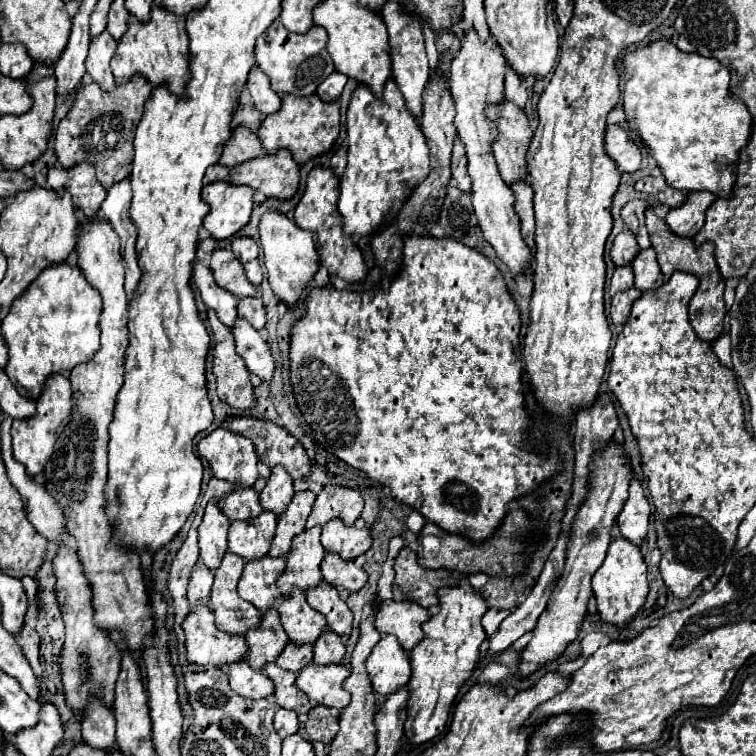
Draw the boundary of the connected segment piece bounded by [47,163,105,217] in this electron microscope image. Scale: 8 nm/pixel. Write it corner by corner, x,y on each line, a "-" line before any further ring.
77,163
71,169
51,167
51,171
47,173
47,185
53,189
65,187
73,195
75,205
87,217
93,217
105,199
105,189
95,179
95,169
91,167
91,163

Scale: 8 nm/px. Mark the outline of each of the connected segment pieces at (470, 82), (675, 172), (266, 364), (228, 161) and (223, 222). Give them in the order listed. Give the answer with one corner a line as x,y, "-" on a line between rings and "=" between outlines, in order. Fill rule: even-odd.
475,27
465,29
463,35
459,35
459,41
461,41
461,47
457,53
453,53
449,85
457,107
457,115
453,123
457,129
457,137
465,143
465,147
459,139
455,139
451,173
461,191
471,191
473,209
479,219
479,227
483,231
485,241
495,249
497,257
509,267
509,271
515,277
527,275
531,249
527,247
519,231
519,217
513,209
513,191
507,187
507,183
503,183
491,151
491,143
495,141
495,135
497,135
495,131
497,125
495,121
489,121
483,113
485,105
503,101
503,79
505,79
507,61
503,59
503,51
495,43
495,37
489,35
487,41
481,41
-
465,151
467,151
467,157
465,157
-
467,169
469,169
469,175
467,175
-
471,181
473,181
473,189
471,189
=
667,39
653,41
645,47
637,47
621,57
619,69
627,81
623,87
623,111
631,131
649,147
651,157
657,161
661,175
673,189
683,191
711,191
717,197
731,193
735,183
735,163
739,149
751,135
751,113
741,101
729,97
729,69
717,59
701,57
699,53
683,53
=
237,317
233,325
233,335
235,335
237,353
243,357
247,369
257,377
261,377
263,381
269,381
275,361
271,357
267,343
259,335
259,331
253,325
249,325
245,319
=
239,125
233,129
231,137
227,139
227,143
223,145
223,155
219,159
219,163
235,167
247,159
259,157
261,151
261,143
255,131
247,129
245,125
=
213,181
203,187
201,197
209,205
209,215
203,219
203,227
213,239
227,239
247,225
253,209
251,187

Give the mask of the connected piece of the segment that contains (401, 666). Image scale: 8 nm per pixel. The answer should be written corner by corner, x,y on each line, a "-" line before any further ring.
383,635
367,657
367,673
373,689
389,695
411,679
411,665
395,635

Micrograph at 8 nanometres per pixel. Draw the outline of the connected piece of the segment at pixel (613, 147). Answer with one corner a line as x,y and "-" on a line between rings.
607,125
605,131
605,151
615,161
619,171
633,173
641,167
641,151
629,139
627,131
619,125

